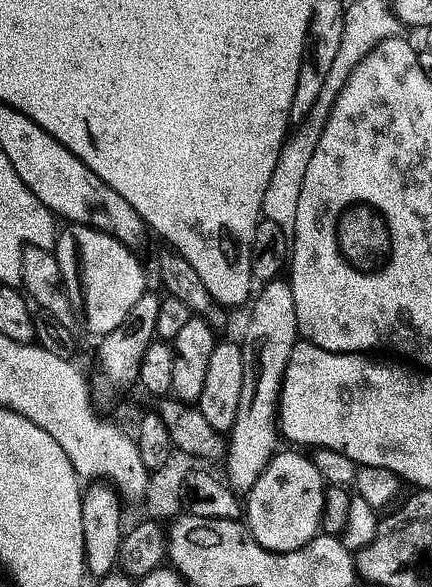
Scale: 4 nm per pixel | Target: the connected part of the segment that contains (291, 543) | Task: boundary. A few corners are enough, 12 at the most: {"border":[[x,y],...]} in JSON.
{"border":[[276,454],[245,499],[245,526],[287,555],[321,533],[314,458]]}

